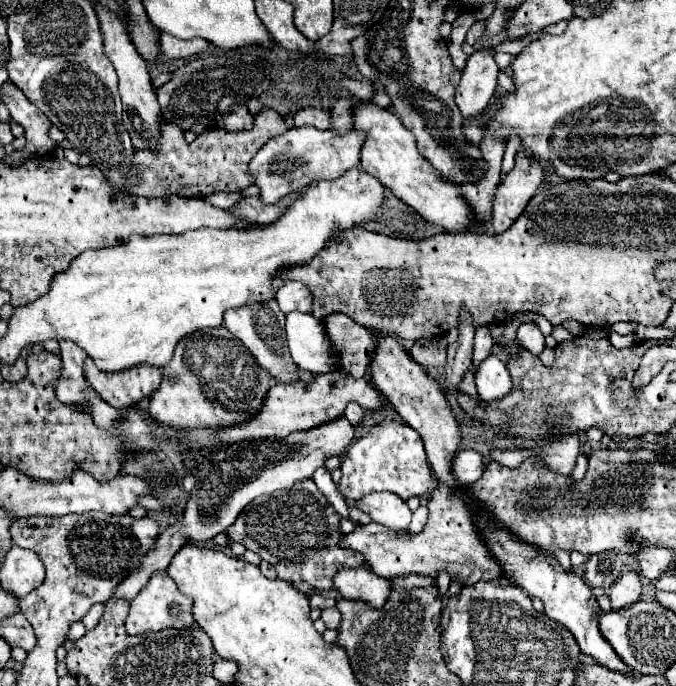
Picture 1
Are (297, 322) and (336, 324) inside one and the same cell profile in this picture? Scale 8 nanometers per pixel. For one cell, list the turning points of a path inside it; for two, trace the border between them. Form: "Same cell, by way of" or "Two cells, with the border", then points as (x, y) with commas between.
Two cells, with the border (323, 320), (324, 328), (332, 341), (332, 348), (334, 348), (338, 355), (340, 369)

